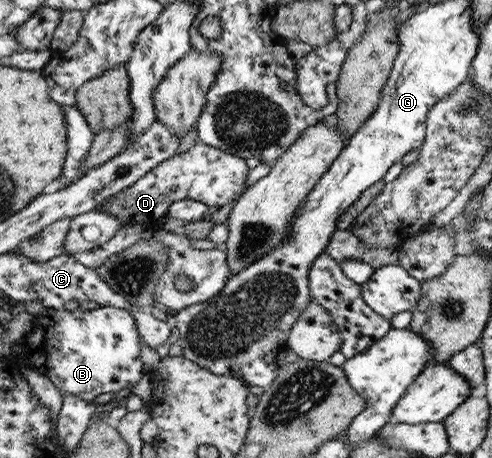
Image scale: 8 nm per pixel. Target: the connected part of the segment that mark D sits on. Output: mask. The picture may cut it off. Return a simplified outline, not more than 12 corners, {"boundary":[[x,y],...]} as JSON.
{"boundary":[[198,142],[95,205],[164,227],[174,201],[218,207],[248,189],[241,157]]}

